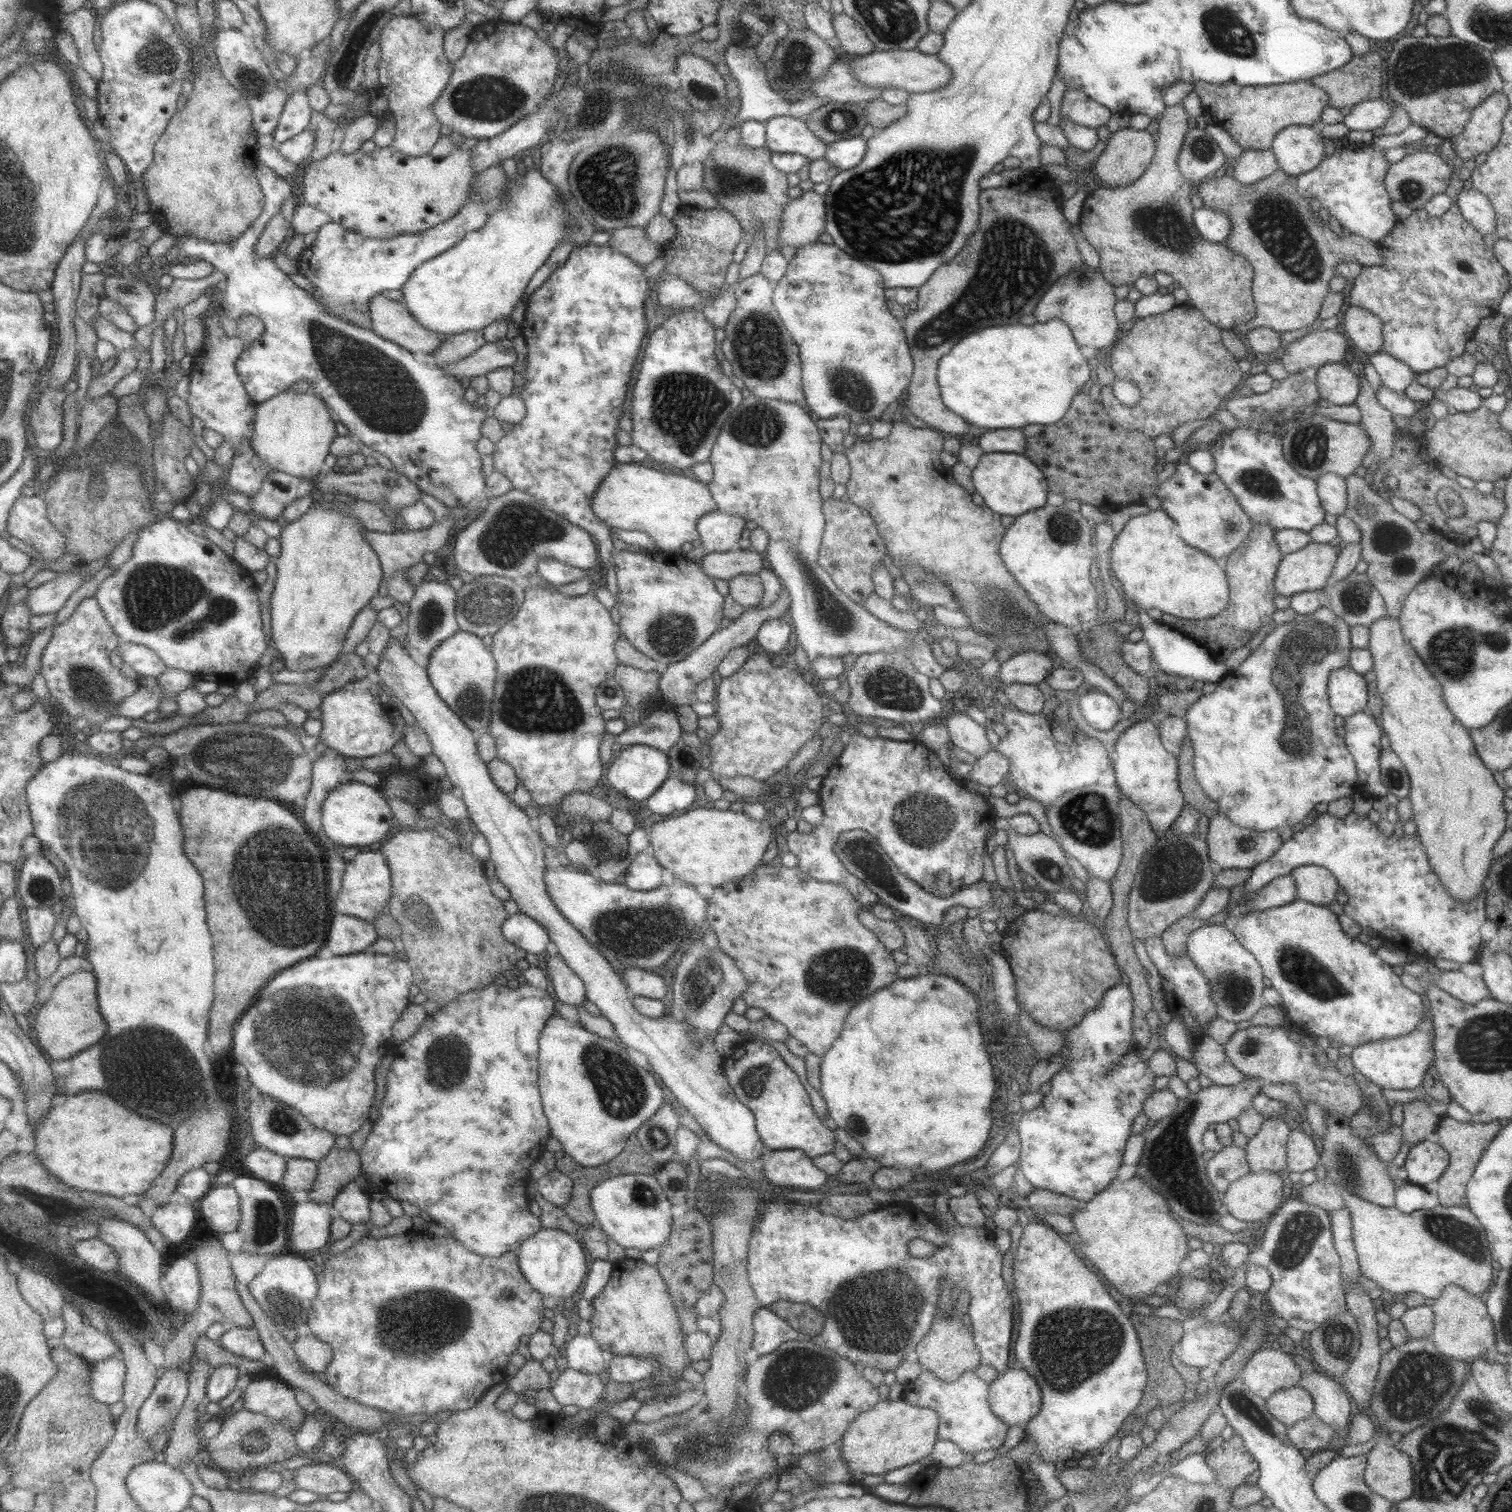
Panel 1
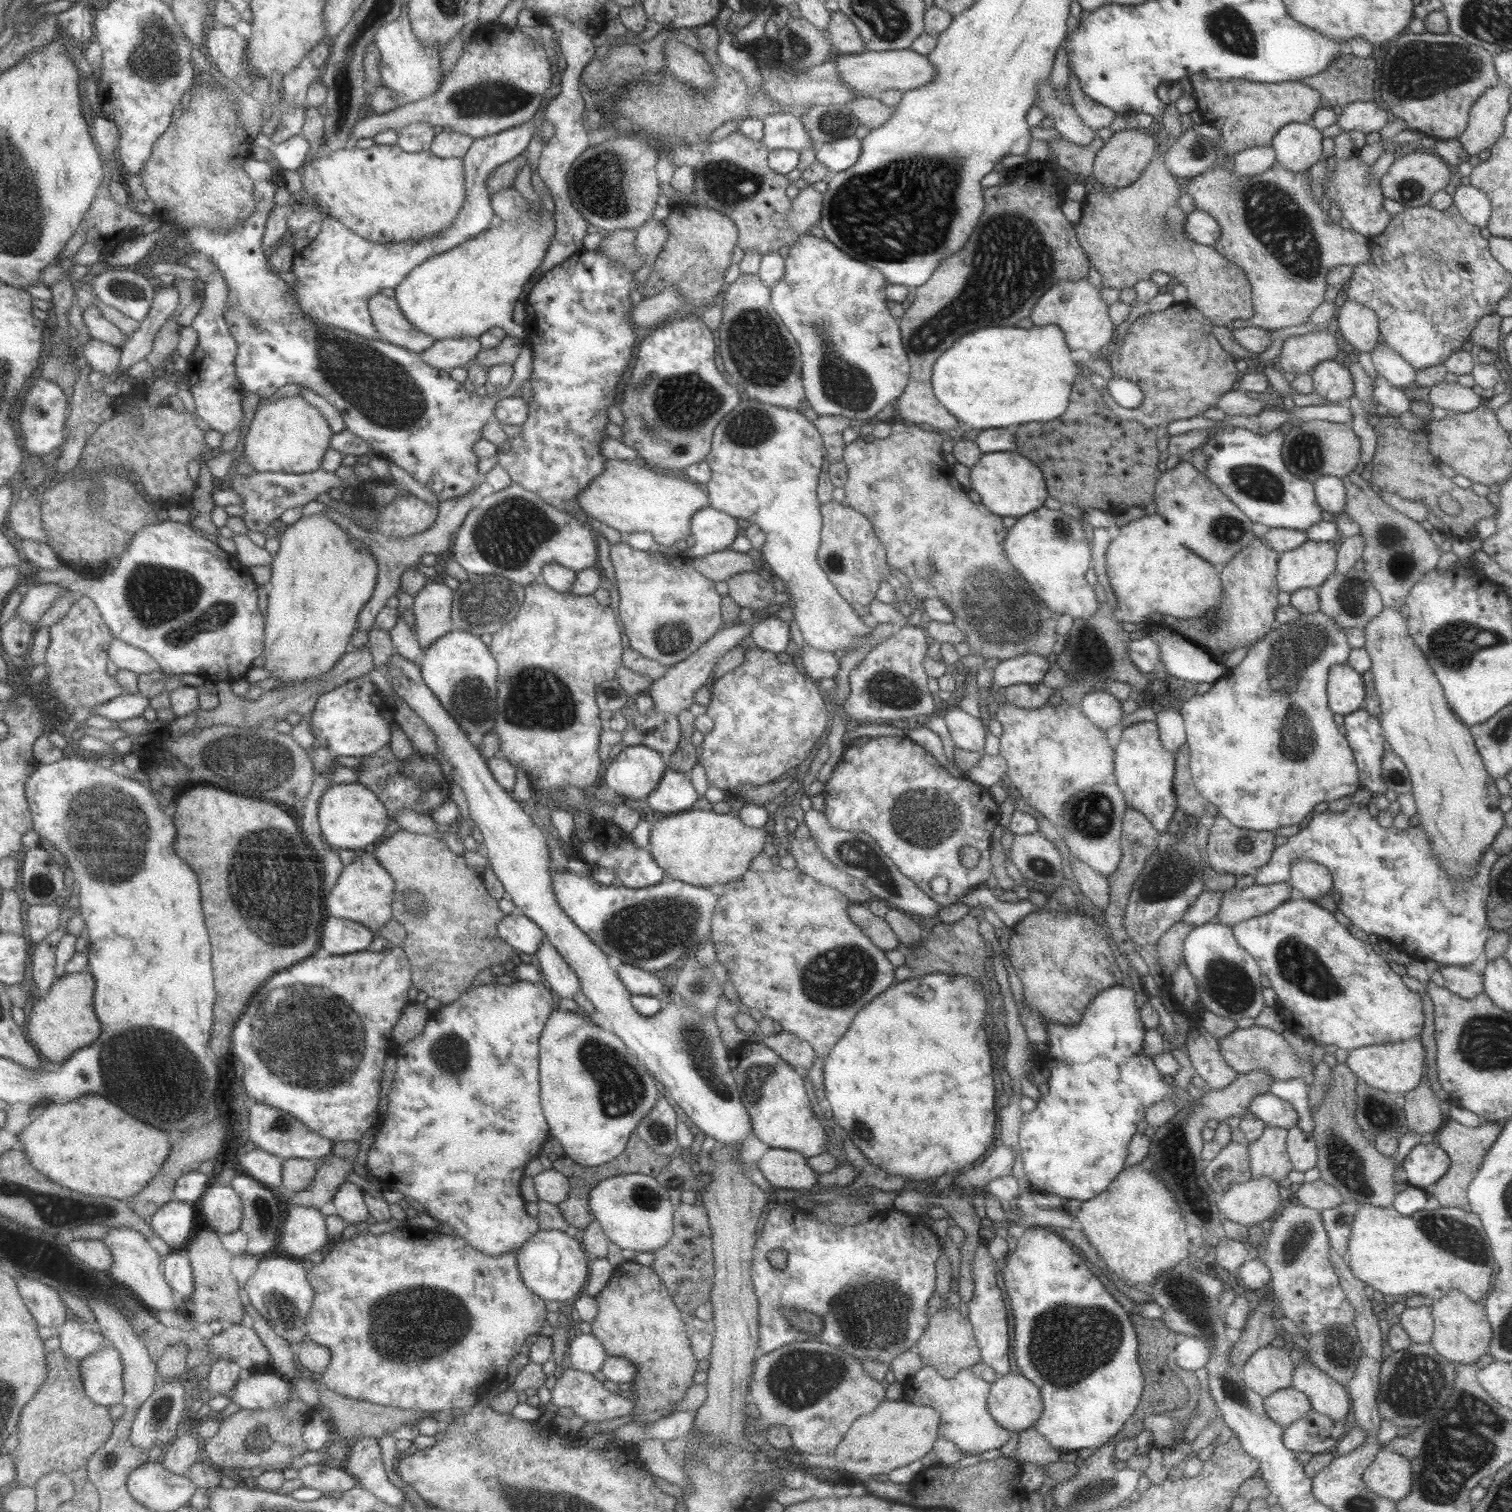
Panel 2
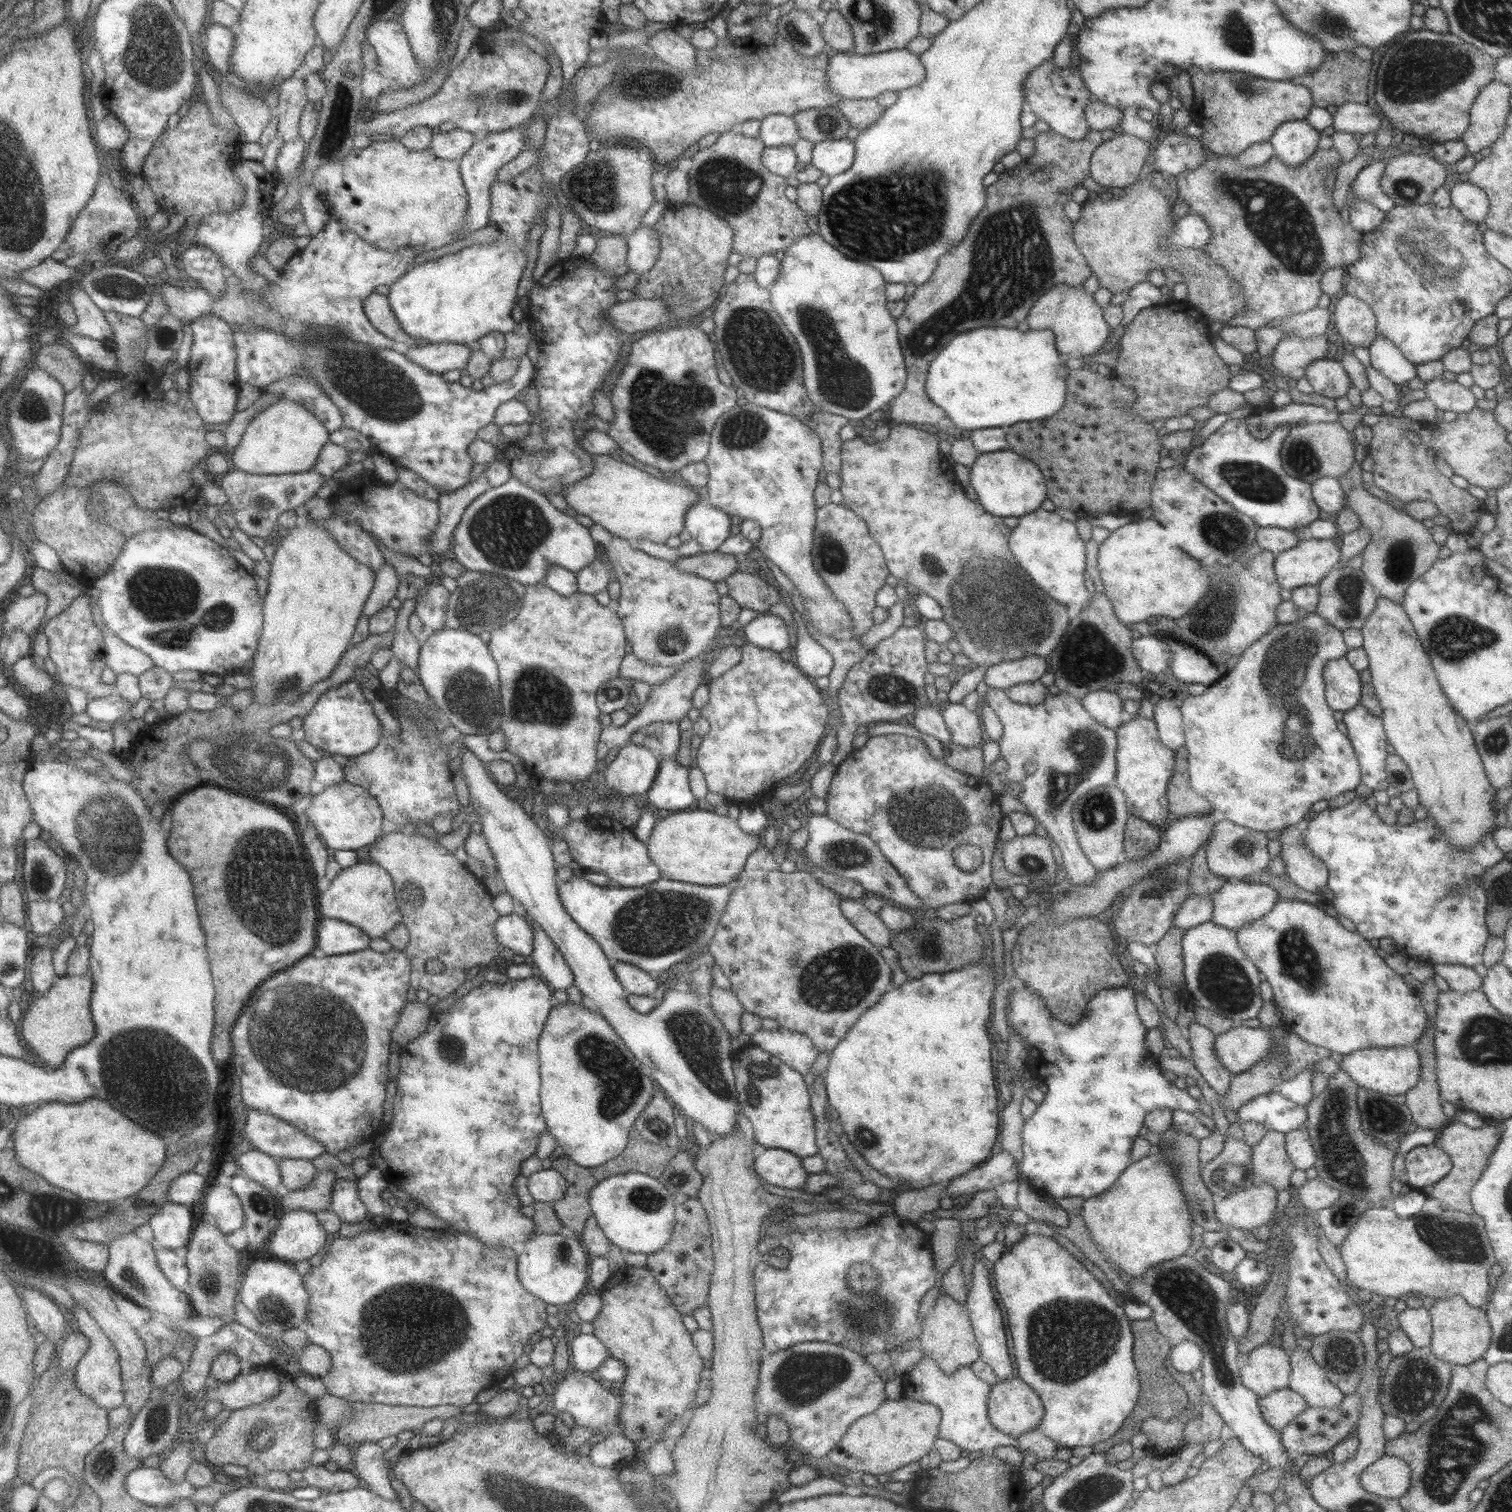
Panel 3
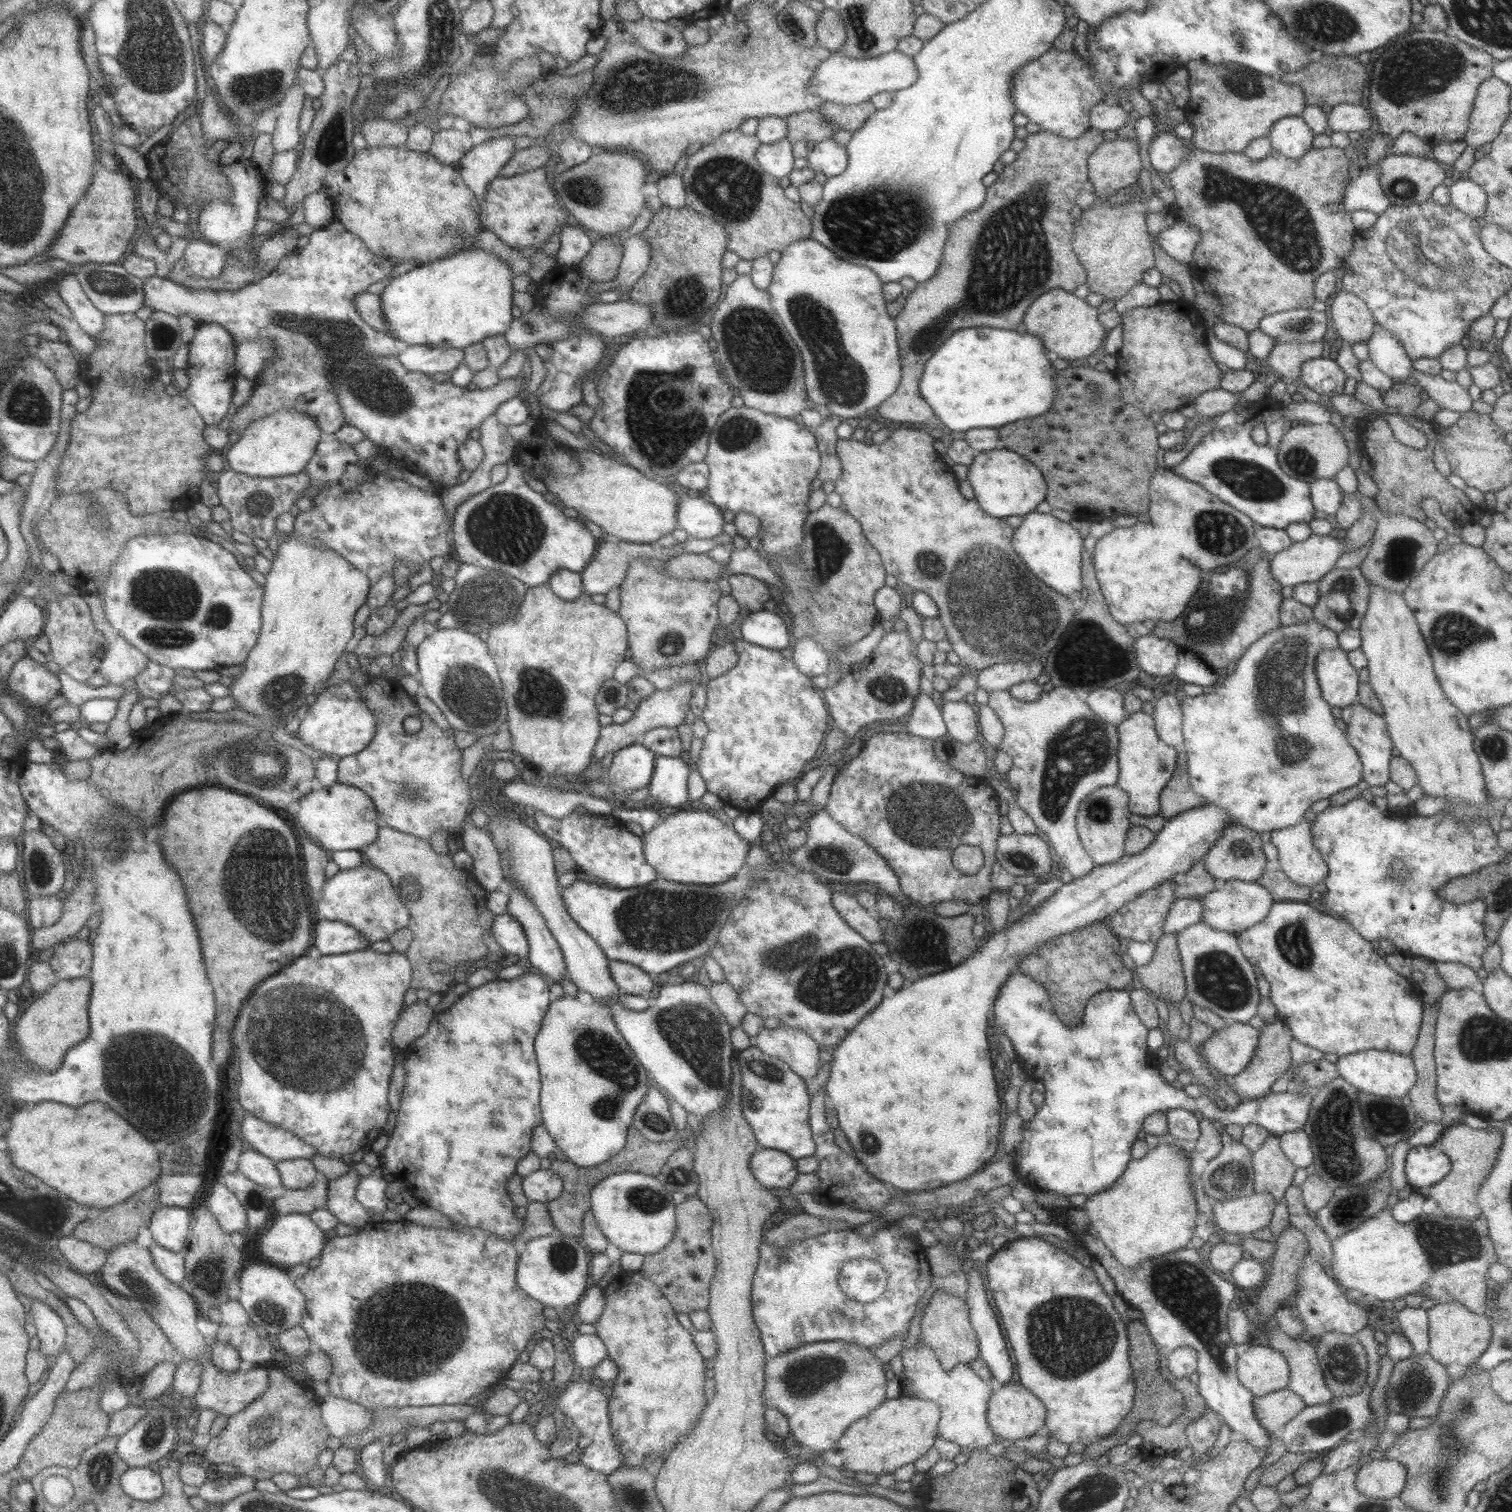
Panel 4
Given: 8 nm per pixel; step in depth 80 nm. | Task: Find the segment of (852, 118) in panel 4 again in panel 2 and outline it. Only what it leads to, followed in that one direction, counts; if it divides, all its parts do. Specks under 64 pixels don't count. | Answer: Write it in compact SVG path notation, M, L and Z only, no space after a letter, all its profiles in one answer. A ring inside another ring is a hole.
M856 97L846 105L858 119L859 126L869 129L883 125L895 111L895 106L886 106L877 97Z

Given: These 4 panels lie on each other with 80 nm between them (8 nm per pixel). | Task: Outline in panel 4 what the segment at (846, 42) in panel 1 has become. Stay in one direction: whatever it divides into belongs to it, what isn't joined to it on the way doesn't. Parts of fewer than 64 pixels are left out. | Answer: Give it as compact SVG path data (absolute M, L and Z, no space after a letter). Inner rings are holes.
M824 9L815 24L817 42L835 52L842 48L846 40L846 29L836 9Z

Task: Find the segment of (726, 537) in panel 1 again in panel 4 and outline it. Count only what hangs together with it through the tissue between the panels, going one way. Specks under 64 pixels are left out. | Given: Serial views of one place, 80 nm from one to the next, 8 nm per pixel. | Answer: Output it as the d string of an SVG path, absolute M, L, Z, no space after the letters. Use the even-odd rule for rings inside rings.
M675 484L673 490L678 495L677 526L687 532L692 539L714 538L723 533L723 510L715 504Z

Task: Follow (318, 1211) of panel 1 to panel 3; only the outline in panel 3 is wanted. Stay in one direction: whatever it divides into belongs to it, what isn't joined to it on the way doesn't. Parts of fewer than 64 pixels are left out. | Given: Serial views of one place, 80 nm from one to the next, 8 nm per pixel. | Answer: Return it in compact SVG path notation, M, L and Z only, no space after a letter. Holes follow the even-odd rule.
M308 1210L291 1211L283 1215L280 1230L276 1230L276 1234L272 1234L266 1256L292 1263L312 1260L316 1254L322 1254L324 1246L328 1244L328 1238L330 1238L328 1234L316 1213Z

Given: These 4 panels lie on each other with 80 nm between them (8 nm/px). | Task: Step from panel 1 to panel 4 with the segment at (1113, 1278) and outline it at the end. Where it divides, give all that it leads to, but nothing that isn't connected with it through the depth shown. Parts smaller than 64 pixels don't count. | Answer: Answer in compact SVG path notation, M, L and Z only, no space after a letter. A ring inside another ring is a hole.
M1162 1142L1151 1147L1144 1155L1144 1158L1138 1160L1132 1159L1113 1186L1107 1190L1094 1194L1088 1198L1083 1210L1088 1214L1091 1231L1100 1238L1101 1242L1113 1257L1122 1265L1128 1268L1134 1268L1139 1265L1141 1260L1162 1256L1184 1250L1191 1246L1194 1228L1198 1218L1198 1208L1196 1208L1196 1198L1192 1190L1192 1178L1190 1178L1189 1158L1185 1155L1179 1145L1172 1145L1168 1142Z

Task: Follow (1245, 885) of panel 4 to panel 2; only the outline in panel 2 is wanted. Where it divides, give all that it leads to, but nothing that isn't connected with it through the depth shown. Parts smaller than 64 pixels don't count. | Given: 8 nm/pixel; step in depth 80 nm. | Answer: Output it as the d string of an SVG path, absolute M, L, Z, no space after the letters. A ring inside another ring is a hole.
M1287 882L1270 885L1254 883L1252 886L1225 890L1215 921L1228 926L1266 914L1290 900L1294 888Z

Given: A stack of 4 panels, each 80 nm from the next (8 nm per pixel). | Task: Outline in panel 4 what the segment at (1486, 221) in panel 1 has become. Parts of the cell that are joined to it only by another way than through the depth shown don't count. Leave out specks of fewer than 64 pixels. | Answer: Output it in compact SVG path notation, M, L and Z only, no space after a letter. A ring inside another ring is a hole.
M1458 179L1449 186L1451 203L1472 218L1485 217L1487 210L1486 191L1473 180Z

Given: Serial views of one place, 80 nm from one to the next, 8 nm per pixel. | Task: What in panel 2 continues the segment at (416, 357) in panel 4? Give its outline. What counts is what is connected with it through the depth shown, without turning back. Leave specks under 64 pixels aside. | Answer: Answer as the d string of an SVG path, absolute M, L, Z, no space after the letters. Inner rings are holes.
M450 338L438 340L422 354L423 361L434 368L451 371L467 367L482 350L479 338Z

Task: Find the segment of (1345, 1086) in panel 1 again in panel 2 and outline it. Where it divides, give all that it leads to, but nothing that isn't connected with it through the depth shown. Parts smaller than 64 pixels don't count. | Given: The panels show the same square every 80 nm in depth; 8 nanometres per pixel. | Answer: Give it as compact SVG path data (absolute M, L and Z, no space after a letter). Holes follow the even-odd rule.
M1254 1024L1249 1028L1237 1028L1218 1041L1224 1060L1230 1068L1233 1068L1238 1073L1264 1070L1278 1081L1301 1078L1309 1084L1309 1088L1313 1085L1315 1074L1313 1073L1314 1067L1311 1063L1311 1057L1305 1058L1305 1056L1296 1054L1282 1033Z

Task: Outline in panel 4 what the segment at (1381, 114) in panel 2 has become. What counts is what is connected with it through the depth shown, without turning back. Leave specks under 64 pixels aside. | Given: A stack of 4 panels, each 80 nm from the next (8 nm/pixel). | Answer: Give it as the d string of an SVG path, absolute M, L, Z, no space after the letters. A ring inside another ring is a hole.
M1340 103L1332 107L1327 114L1329 127L1333 132L1358 131L1363 135L1369 134L1373 113L1361 104Z

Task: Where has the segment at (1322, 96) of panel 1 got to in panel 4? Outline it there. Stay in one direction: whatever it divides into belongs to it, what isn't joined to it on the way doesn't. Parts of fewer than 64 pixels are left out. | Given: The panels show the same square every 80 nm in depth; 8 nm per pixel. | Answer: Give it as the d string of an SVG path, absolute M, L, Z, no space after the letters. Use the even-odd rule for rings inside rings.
M1190 61L1184 65L1190 75L1190 100L1183 108L1193 128L1192 146L1211 153L1243 152L1255 138L1266 136L1272 125L1287 116L1300 116L1307 104L1300 86L1280 81L1247 66L1234 63L1208 64Z

